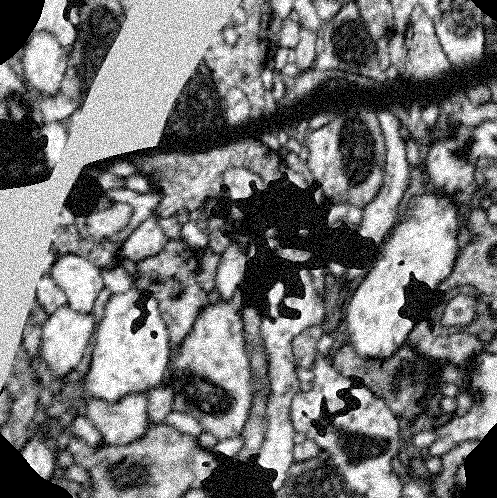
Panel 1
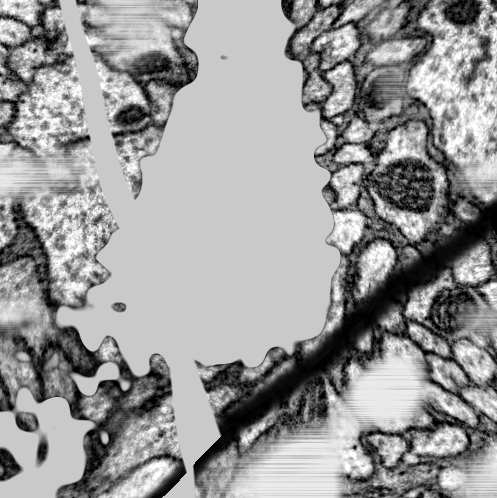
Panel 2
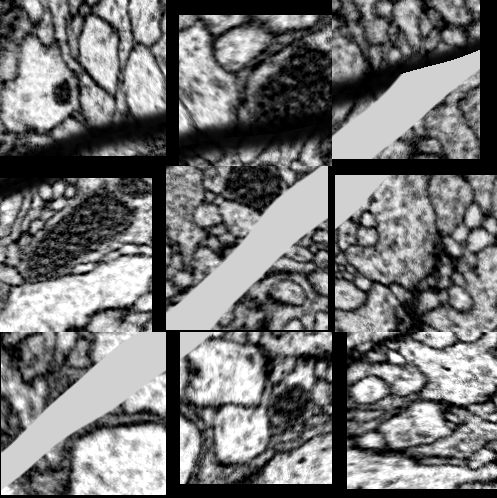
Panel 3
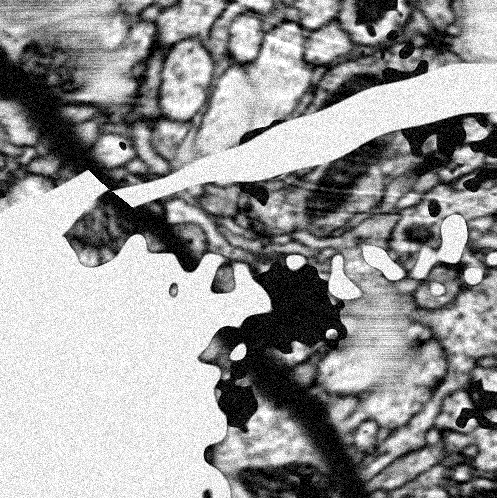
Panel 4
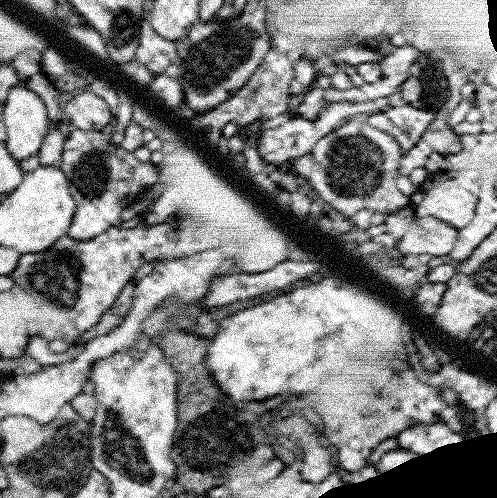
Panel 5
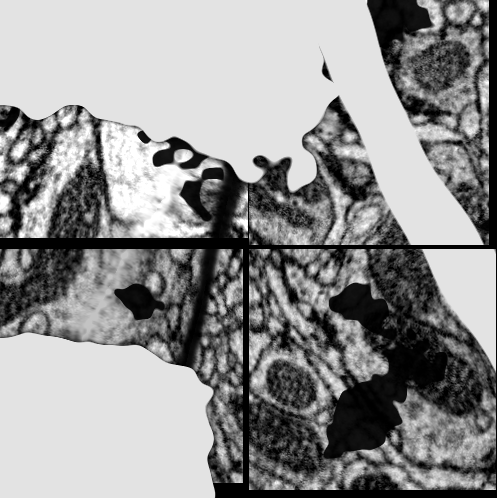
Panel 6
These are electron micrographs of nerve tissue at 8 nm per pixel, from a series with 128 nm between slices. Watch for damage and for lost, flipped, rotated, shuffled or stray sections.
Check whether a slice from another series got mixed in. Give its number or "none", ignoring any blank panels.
2

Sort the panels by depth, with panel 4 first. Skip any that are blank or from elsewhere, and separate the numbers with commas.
4, 3, 6, 1, 5

